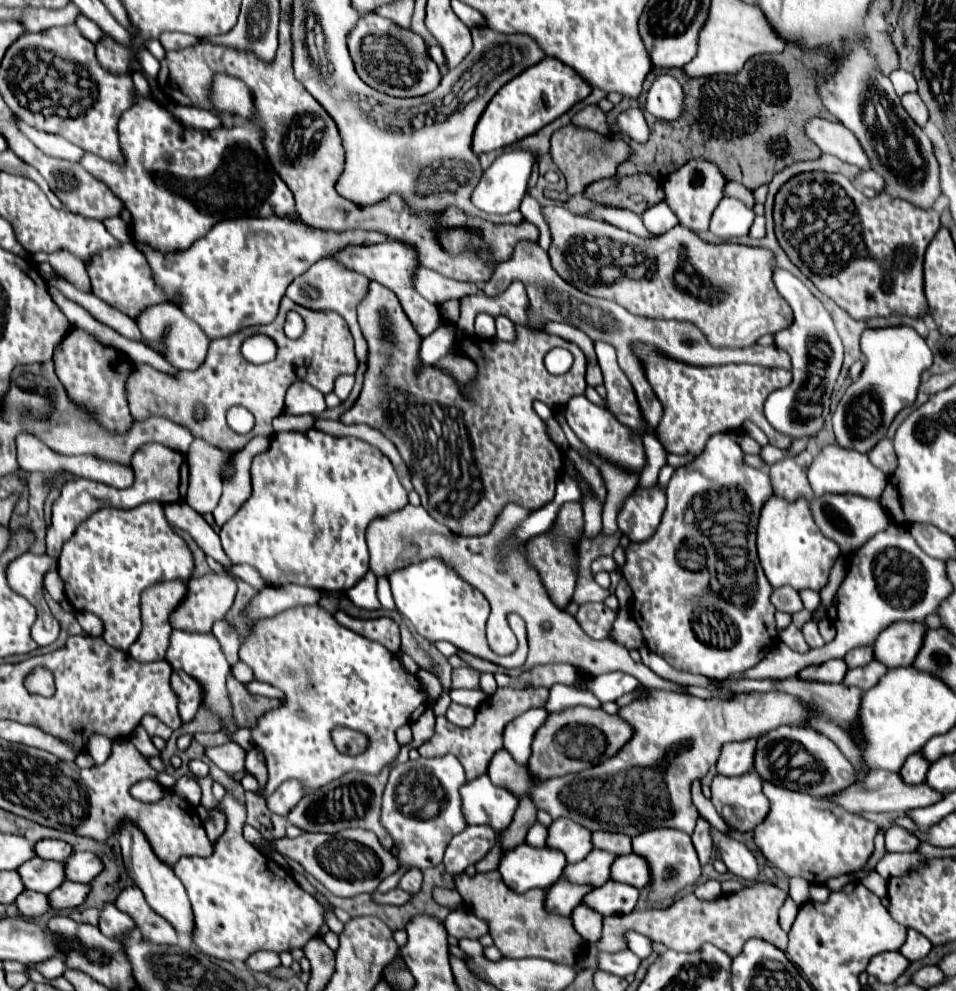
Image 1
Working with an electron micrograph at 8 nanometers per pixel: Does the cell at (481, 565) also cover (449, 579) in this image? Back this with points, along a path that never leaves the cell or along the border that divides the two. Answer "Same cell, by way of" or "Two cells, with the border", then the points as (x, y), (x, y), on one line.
Two cells, with the border (433, 557), (442, 557), (444, 561), (448, 562), (450, 567), (456, 569), (461, 578), (464, 578), (469, 584), (472, 584), (484, 594)

